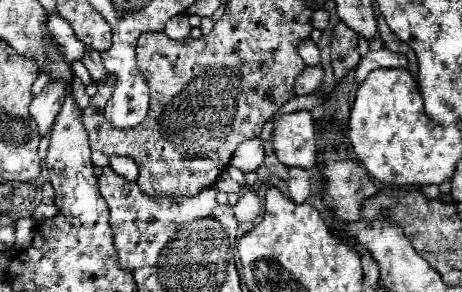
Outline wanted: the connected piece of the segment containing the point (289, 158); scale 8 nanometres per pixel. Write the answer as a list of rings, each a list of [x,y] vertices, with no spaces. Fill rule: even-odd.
[[[296,111],[276,119],[274,151],[286,167],[312,169],[318,157],[316,119],[310,111]]]

